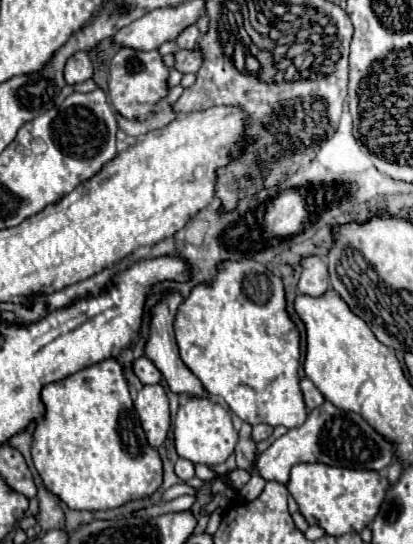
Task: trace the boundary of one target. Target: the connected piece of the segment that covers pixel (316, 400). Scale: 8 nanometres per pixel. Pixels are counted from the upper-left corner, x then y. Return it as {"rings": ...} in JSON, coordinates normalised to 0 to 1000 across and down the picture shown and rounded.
{"rings":[[[731,697],[726,711],[731,711],[731,722],[736,722],[736,737],[741,737],[746,756],[755,756],[755,752],[765,752],[785,741],[785,726],[760,711],[760,704],[751,697]]]}

